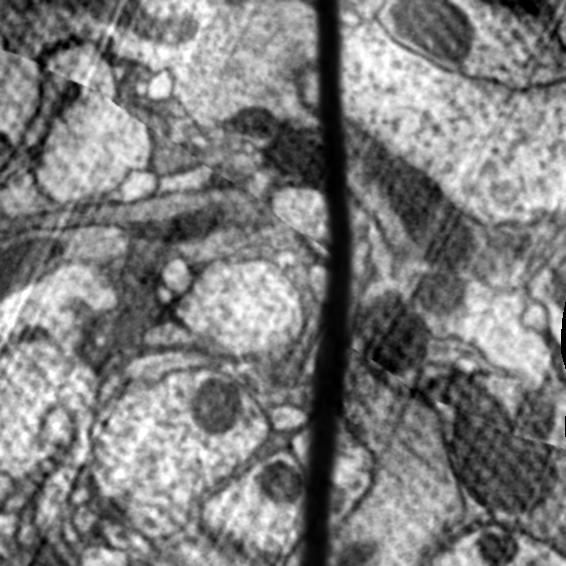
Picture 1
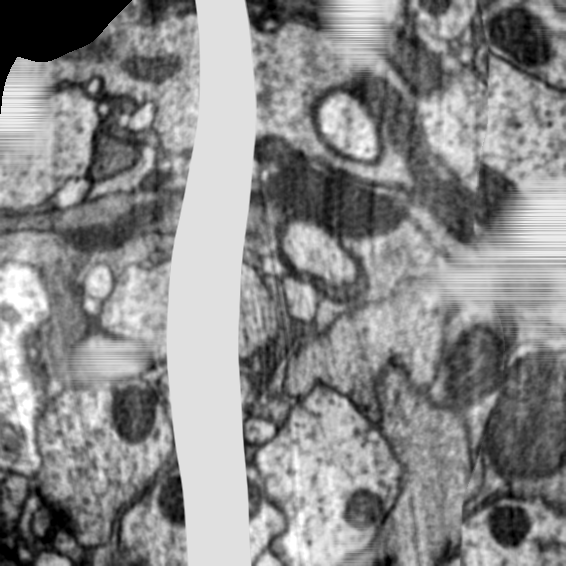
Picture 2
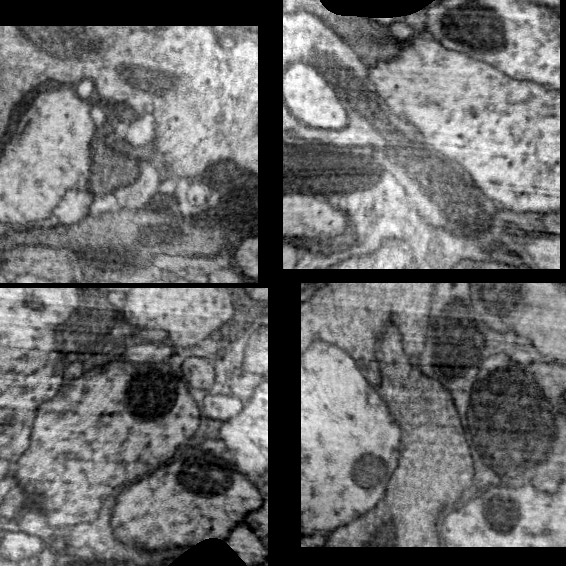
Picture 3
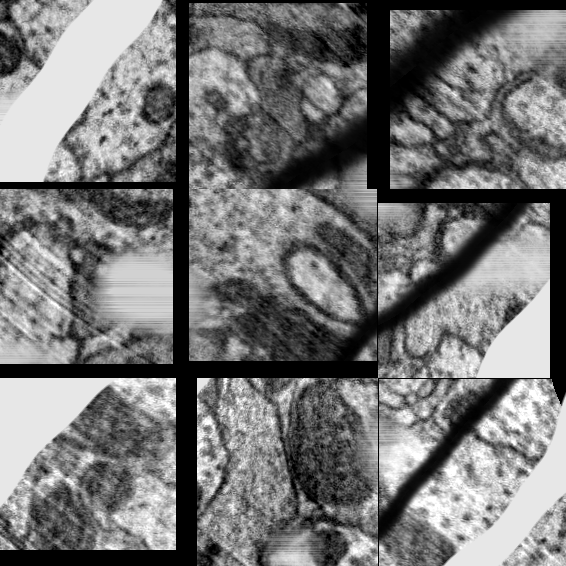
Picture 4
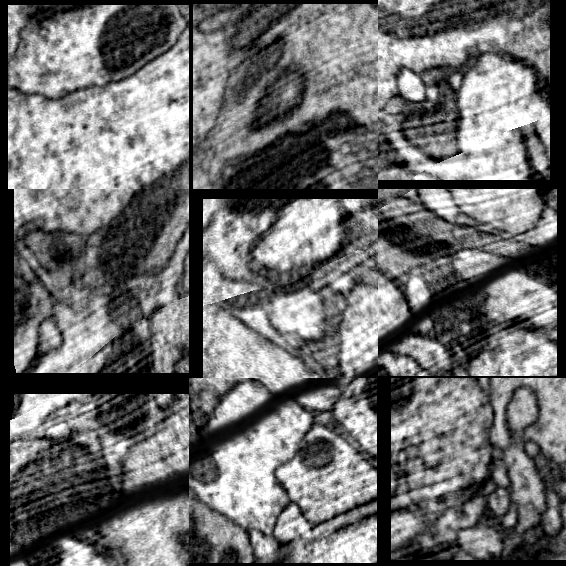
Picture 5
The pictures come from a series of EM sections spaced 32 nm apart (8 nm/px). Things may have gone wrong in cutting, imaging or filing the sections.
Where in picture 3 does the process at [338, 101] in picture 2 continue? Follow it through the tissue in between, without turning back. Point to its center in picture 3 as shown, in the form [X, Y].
[308, 95]

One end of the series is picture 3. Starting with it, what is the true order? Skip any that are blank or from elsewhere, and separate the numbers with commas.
3, 2, 4, 1, 5

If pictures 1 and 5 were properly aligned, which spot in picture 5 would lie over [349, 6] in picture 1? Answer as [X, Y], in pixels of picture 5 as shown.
[208, 13]

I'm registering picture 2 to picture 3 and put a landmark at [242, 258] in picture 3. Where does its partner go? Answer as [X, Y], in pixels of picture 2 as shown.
[289, 246]

